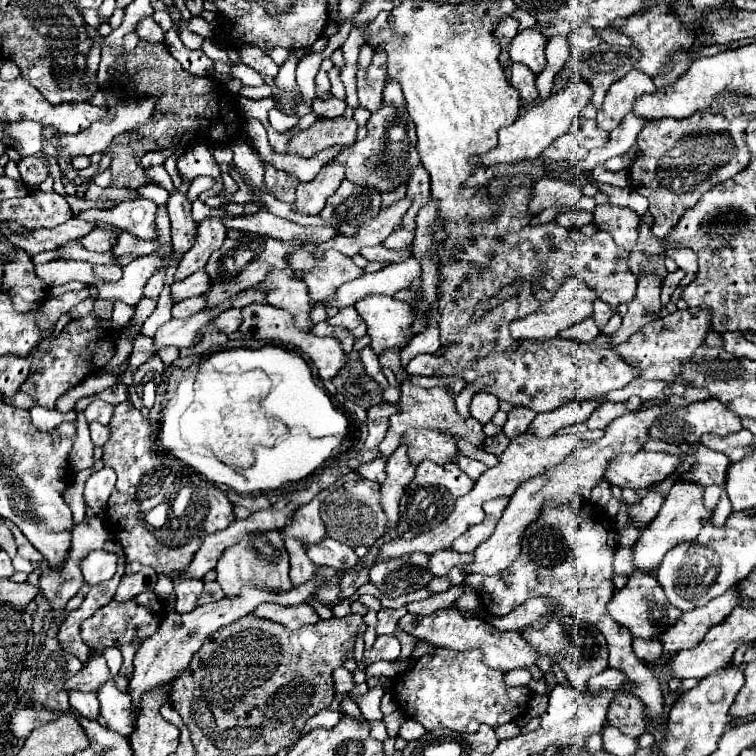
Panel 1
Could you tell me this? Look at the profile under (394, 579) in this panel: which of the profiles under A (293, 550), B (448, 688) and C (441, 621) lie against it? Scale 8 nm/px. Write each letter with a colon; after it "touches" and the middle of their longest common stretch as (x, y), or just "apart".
A: apart
B: apart
C: apart

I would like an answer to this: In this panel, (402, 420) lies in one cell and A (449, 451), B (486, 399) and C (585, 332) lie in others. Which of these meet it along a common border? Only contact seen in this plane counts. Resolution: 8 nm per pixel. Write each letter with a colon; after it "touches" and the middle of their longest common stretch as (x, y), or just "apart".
A: touches (425, 428)
B: touches (477, 420)
C: apart

